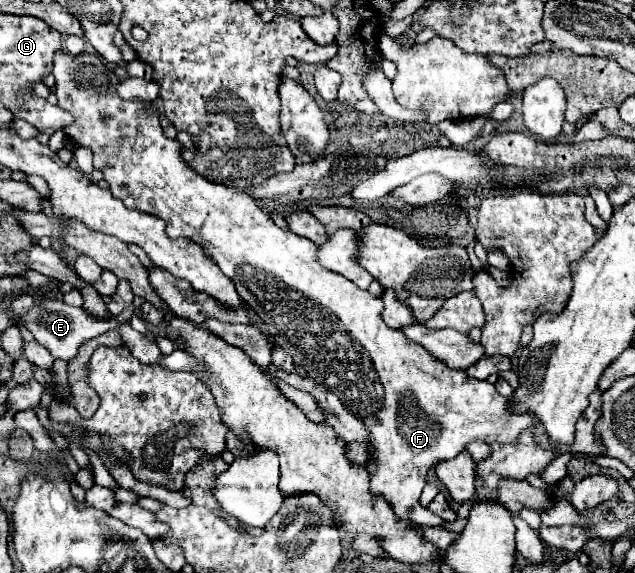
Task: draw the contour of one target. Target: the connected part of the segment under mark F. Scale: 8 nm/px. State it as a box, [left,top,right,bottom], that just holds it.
[52,50,536,554]

